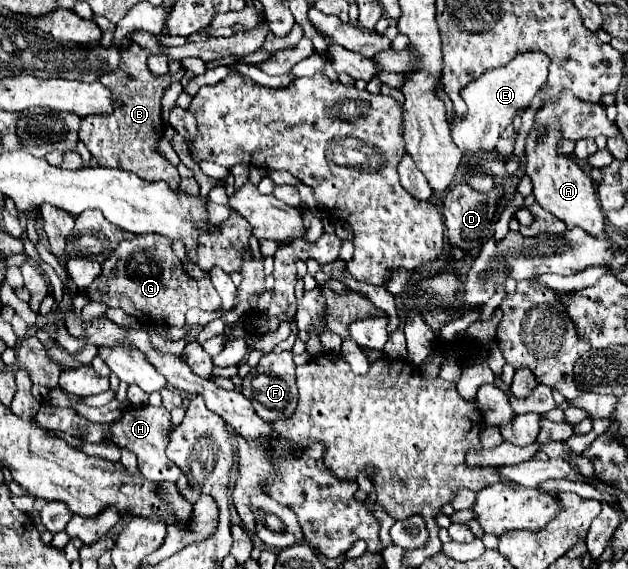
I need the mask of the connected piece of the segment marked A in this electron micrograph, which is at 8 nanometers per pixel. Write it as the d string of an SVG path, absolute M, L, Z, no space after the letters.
M536 125L526 137L526 155L524 155L524 169L534 183L536 201L556 217L560 217L568 229L582 227L586 233L596 237L608 237L604 225L604 213L598 207L598 195L594 181L580 169L580 165L570 155L558 153L558 145L562 143L560 131L556 125L552 129L538 131Z

